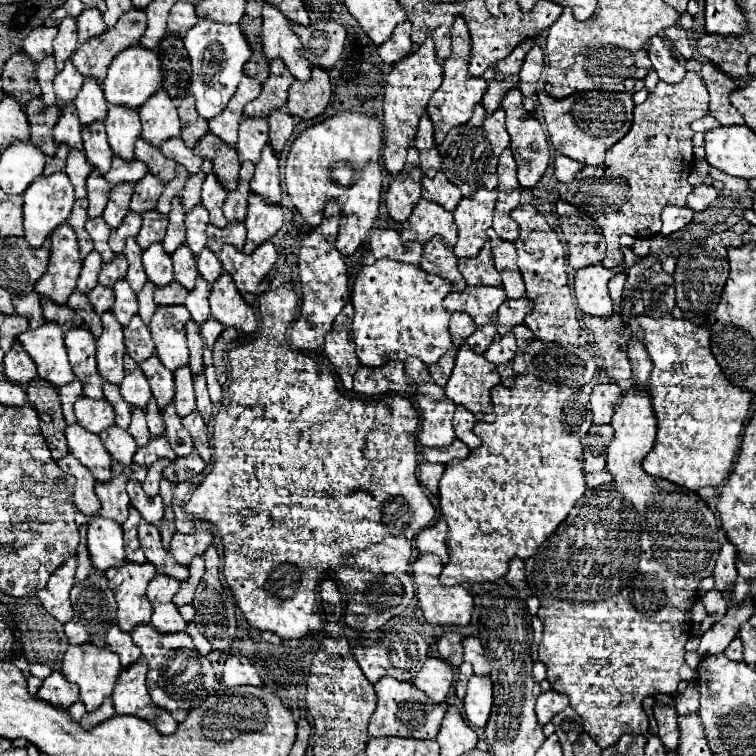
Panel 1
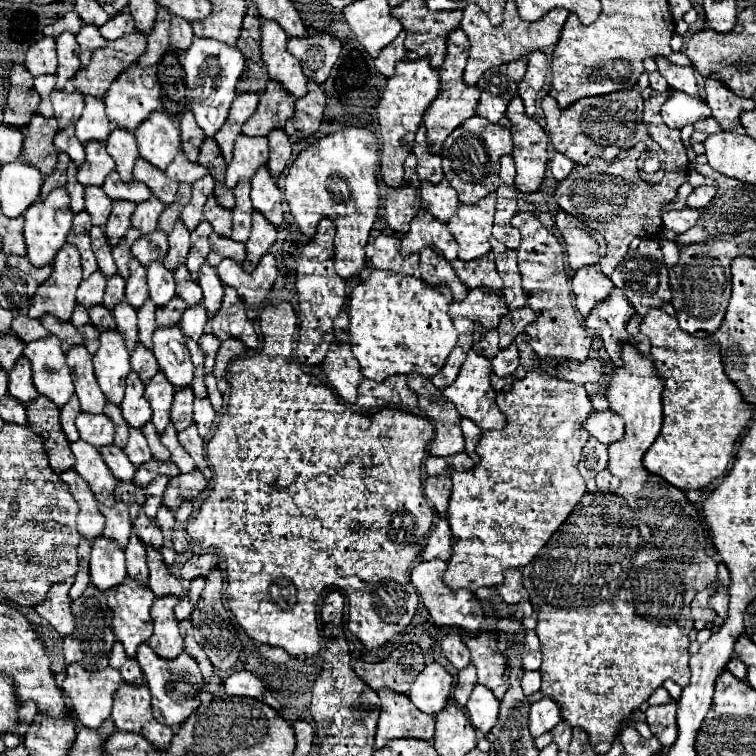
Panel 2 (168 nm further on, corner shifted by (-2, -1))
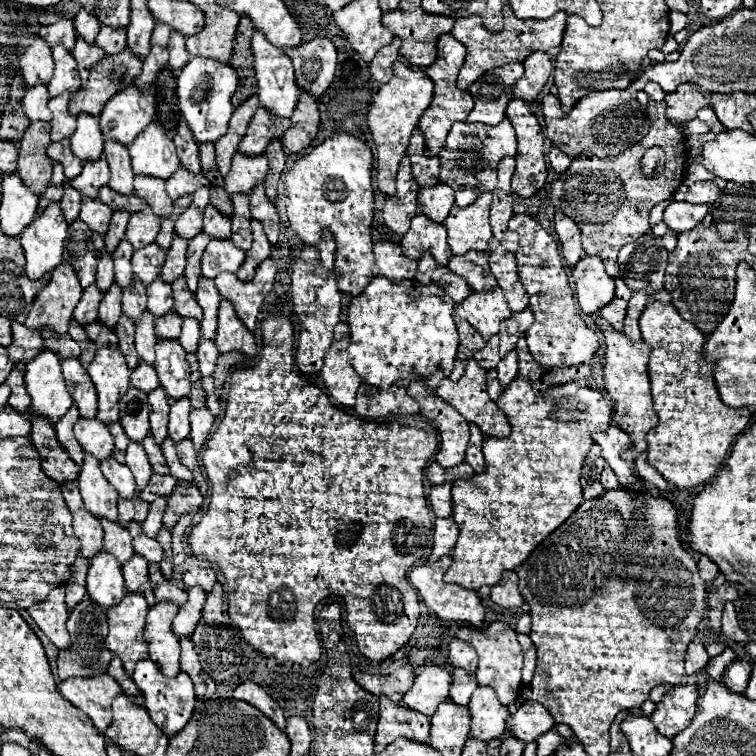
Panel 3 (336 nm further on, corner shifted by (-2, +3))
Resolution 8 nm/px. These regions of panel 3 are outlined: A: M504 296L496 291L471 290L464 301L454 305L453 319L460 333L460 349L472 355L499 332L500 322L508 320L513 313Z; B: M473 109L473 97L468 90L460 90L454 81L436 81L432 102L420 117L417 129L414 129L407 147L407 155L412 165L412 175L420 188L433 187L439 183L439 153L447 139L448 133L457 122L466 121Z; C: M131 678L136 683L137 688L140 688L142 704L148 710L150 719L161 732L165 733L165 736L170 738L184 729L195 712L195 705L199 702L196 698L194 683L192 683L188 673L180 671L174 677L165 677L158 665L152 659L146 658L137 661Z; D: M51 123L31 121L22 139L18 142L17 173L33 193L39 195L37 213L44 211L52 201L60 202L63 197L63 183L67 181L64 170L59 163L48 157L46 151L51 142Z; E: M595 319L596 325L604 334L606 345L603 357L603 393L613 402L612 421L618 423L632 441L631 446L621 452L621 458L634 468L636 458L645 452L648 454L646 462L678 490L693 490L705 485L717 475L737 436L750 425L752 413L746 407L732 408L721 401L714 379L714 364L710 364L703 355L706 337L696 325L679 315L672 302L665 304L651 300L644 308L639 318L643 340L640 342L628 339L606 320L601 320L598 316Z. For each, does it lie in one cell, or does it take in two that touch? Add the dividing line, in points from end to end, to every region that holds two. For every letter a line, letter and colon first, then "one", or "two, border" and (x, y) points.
A: two, border (455, 320), (465, 320), (485, 340)
B: two, border (417, 128), (423, 135), (424, 151), (428, 155), (437, 156)
C: one
D: two, border (55, 163), (52, 166), (50, 180), (41, 195)
E: two, border (643, 340), (650, 348), (647, 373), (653, 408), (658, 420), (645, 436), (645, 451)

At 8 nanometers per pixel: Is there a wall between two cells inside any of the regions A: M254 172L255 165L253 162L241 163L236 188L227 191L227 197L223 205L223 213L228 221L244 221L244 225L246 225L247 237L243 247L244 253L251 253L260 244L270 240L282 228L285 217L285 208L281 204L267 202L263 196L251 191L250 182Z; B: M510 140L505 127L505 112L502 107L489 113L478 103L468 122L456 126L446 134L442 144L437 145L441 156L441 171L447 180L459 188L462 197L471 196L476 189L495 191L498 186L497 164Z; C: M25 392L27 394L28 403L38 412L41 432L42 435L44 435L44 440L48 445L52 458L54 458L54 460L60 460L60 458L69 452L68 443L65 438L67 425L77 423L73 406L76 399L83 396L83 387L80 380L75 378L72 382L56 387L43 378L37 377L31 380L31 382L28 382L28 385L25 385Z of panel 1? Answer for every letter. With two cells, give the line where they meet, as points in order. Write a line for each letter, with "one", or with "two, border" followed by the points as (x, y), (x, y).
A: two, border (250, 190), (247, 197), (244, 220)
B: one
C: two, border (59, 387), (60, 406), (66, 425)

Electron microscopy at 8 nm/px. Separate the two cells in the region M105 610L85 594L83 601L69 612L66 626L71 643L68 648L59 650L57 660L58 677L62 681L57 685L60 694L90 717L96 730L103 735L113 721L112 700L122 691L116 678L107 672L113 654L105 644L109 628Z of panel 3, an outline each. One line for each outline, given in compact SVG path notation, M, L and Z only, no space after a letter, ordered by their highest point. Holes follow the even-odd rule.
M85 594L83 601L77 603L74 610L69 612L66 626L71 643L68 648L59 650L57 668L60 681L70 677L95 677L107 673L113 654L105 644L109 628L105 610L93 603L88 594Z
M107 673L95 677L70 677L58 685L60 694L93 721L100 734L112 724L111 703L122 688L115 677Z

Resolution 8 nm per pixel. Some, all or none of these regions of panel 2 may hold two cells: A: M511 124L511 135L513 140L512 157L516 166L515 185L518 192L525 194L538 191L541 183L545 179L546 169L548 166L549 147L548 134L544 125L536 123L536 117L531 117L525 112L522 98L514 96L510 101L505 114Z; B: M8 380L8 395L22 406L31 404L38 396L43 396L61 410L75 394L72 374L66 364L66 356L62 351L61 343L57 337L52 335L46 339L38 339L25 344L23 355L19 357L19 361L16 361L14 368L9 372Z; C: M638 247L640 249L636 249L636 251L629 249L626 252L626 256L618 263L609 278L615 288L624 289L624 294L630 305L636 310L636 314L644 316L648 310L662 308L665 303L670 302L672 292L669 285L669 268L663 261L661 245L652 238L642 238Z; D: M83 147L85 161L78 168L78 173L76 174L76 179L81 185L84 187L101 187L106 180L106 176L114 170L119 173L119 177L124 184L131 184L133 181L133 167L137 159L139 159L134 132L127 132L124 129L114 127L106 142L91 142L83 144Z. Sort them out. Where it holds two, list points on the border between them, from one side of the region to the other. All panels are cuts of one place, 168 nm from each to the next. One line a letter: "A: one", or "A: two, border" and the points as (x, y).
A: one
B: two, border (23, 355), (27, 358), (30, 365), (32, 386), (39, 395)
C: one
D: two, border (105, 142), (105, 151), (111, 158), (115, 169)

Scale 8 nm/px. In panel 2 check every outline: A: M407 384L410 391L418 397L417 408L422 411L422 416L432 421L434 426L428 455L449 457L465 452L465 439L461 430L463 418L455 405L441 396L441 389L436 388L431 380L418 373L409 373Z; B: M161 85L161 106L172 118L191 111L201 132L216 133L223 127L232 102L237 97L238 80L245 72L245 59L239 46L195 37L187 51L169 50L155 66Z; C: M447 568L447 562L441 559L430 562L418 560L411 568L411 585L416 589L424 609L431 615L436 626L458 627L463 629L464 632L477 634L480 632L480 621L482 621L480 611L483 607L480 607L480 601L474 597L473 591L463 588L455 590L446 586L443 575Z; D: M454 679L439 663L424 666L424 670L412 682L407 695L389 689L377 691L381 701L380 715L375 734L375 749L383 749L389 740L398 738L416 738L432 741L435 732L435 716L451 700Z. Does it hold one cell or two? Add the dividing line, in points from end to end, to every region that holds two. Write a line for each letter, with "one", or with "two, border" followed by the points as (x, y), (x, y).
A: one
B: one
C: one
D: two, border (407, 695), (408, 699), (421, 712), (434, 716)

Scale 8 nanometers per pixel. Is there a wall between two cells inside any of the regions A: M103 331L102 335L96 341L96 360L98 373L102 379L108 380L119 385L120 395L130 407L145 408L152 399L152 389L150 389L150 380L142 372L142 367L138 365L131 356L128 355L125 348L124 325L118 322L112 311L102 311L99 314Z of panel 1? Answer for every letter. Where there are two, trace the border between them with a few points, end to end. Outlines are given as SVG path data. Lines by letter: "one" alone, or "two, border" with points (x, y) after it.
A: two, border (126, 352), (122, 357), (124, 374), (119, 385)

